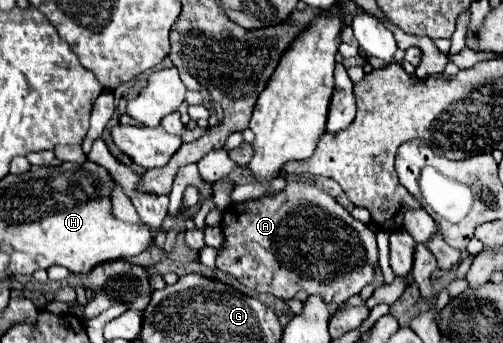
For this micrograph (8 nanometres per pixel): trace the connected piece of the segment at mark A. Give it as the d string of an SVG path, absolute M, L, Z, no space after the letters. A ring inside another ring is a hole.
M288 182L286 188L272 198L262 196L258 200L228 206L222 218L222 232L224 248L220 248L216 268L232 274L256 292L268 292L284 300L290 300L304 290L310 296L322 296L322 300L330 306L338 306L358 294L366 284L372 284L378 270L378 226L372 222L358 222L328 192L316 188L314 184Z

